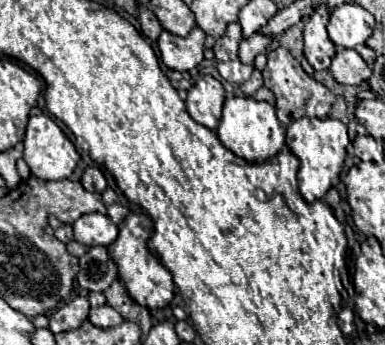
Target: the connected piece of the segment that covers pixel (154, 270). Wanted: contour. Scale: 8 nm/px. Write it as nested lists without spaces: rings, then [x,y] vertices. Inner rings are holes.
[[[128,213],[118,225],[118,231],[118,239],[112,245],[108,245],[108,253],[118,265],[118,277],[124,283],[128,295],[148,309],[166,307],[174,297],[174,281],[170,271],[150,253],[146,245],[152,233],[152,219],[144,213]]]

